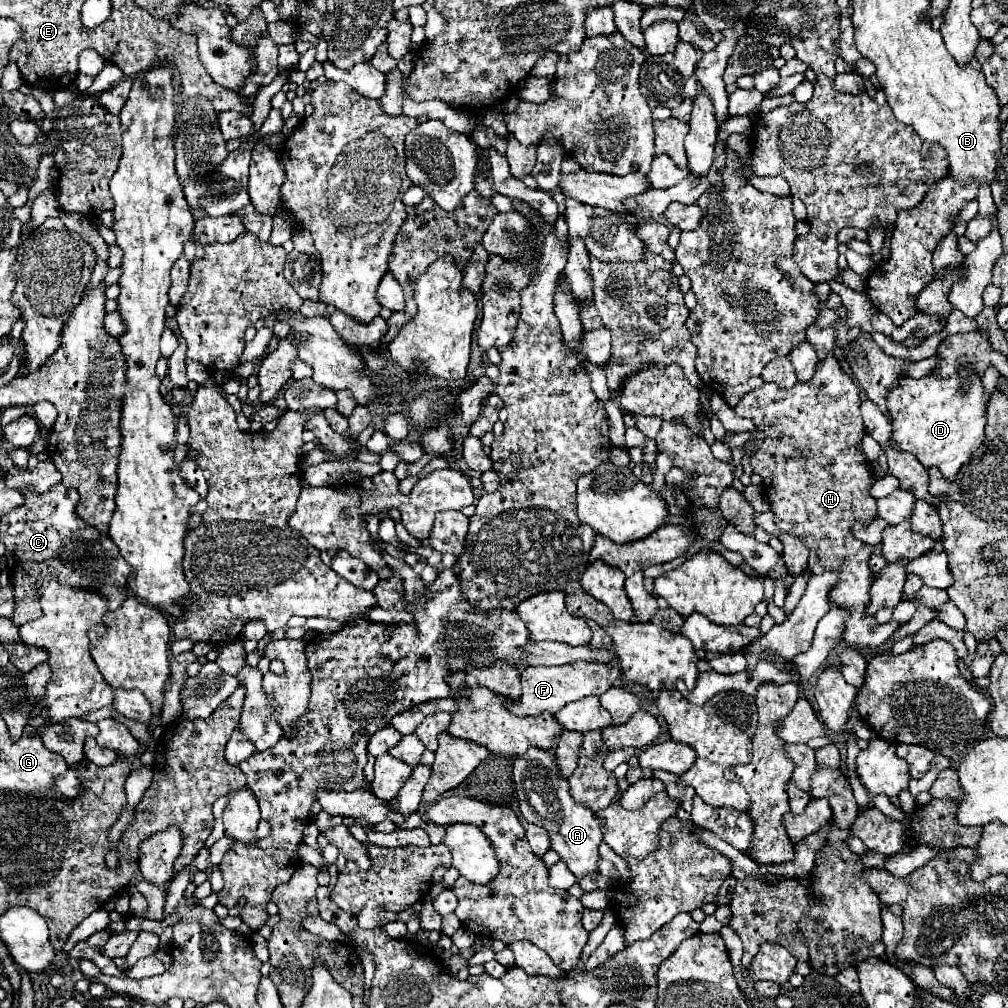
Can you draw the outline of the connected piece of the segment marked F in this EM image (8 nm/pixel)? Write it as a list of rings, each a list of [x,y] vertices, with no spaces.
[[[578,660],[572,664],[564,664],[564,666],[534,666],[534,668],[526,668],[520,674],[520,684],[522,684],[522,696],[520,700],[512,702],[510,706],[504,704],[506,708],[512,710],[512,714],[518,716],[530,716],[530,714],[542,714],[542,712],[550,712],[556,714],[562,706],[576,702],[584,696],[600,696],[604,694],[614,680],[620,676],[620,670],[614,668],[612,664],[600,664],[600,662],[586,662],[586,660]]]

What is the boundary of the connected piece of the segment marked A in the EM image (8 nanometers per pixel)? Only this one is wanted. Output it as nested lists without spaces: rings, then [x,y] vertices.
[[[530,748],[522,758],[514,758],[514,782],[520,802],[520,812],[526,822],[542,826],[552,838],[552,850],[560,854],[576,878],[594,876],[598,870],[598,846],[602,842],[602,820],[580,802],[570,798],[570,784],[558,774],[558,764],[552,750]]]

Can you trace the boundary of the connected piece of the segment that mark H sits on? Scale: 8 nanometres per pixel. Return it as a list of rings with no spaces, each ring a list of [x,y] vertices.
[[[828,354],[826,360],[818,362],[816,374],[806,384],[796,384],[792,388],[778,388],[774,384],[764,384],[750,394],[742,398],[734,406],[734,412],[738,416],[752,418],[752,422],[758,428],[764,428],[766,440],[764,444],[752,454],[750,466],[754,472],[764,478],[764,492],[770,502],[770,508],[774,512],[776,524],[780,530],[800,538],[810,556],[808,556],[808,568],[812,574],[822,572],[838,572],[838,582],[830,590],[830,598],[844,608],[850,610],[850,616],[846,618],[846,632],[844,642],[854,648],[876,648],[882,642],[886,642],[902,624],[876,624],[870,616],[864,616],[864,610],[868,606],[868,596],[856,596],[856,592],[870,592],[870,568],[868,558],[872,554],[872,546],[854,538],[850,534],[854,522],[872,522],[876,516],[876,500],[868,494],[872,480],[868,472],[868,460],[858,450],[860,438],[866,434],[864,422],[860,416],[860,392],[856,382],[842,372],[838,360],[834,354]]]

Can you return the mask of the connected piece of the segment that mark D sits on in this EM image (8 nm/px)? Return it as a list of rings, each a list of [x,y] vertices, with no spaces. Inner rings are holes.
[[[924,376],[920,380],[914,378],[902,378],[898,380],[896,388],[892,388],[886,394],[886,410],[892,420],[892,444],[896,450],[912,452],[922,466],[926,468],[938,468],[944,478],[954,480],[960,466],[970,460],[972,450],[980,448],[984,444],[984,426],[986,426],[986,392],[982,386],[982,380],[978,376],[972,378],[972,384],[968,388],[968,394],[960,390],[958,376],[950,378],[938,378],[938,376]]]

